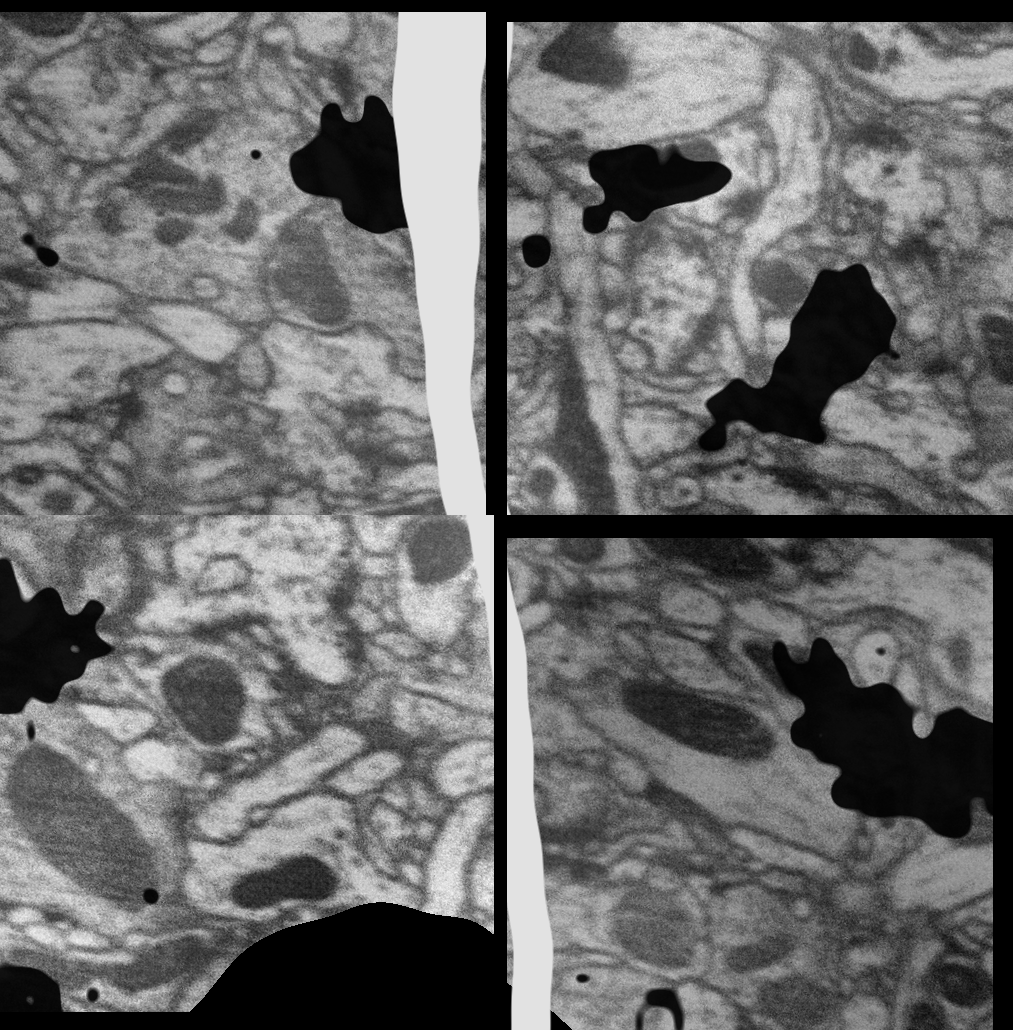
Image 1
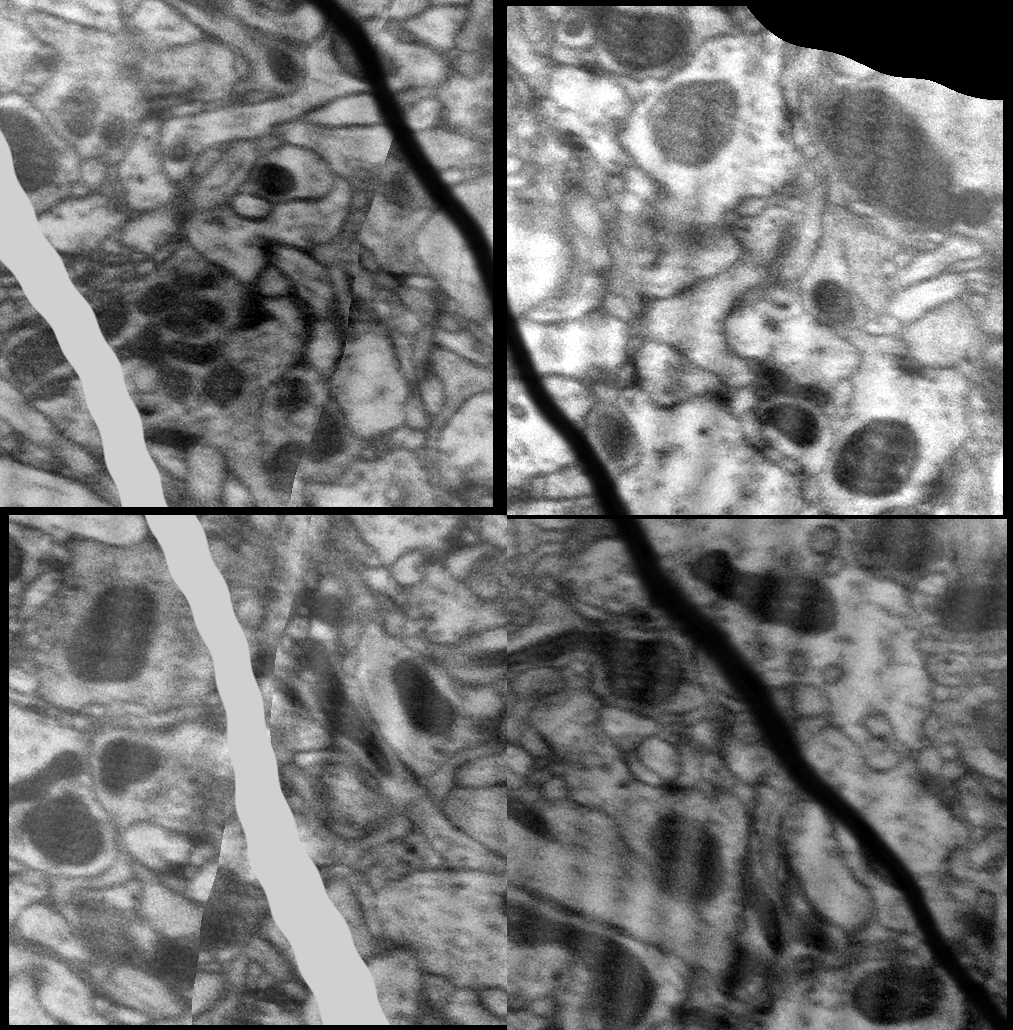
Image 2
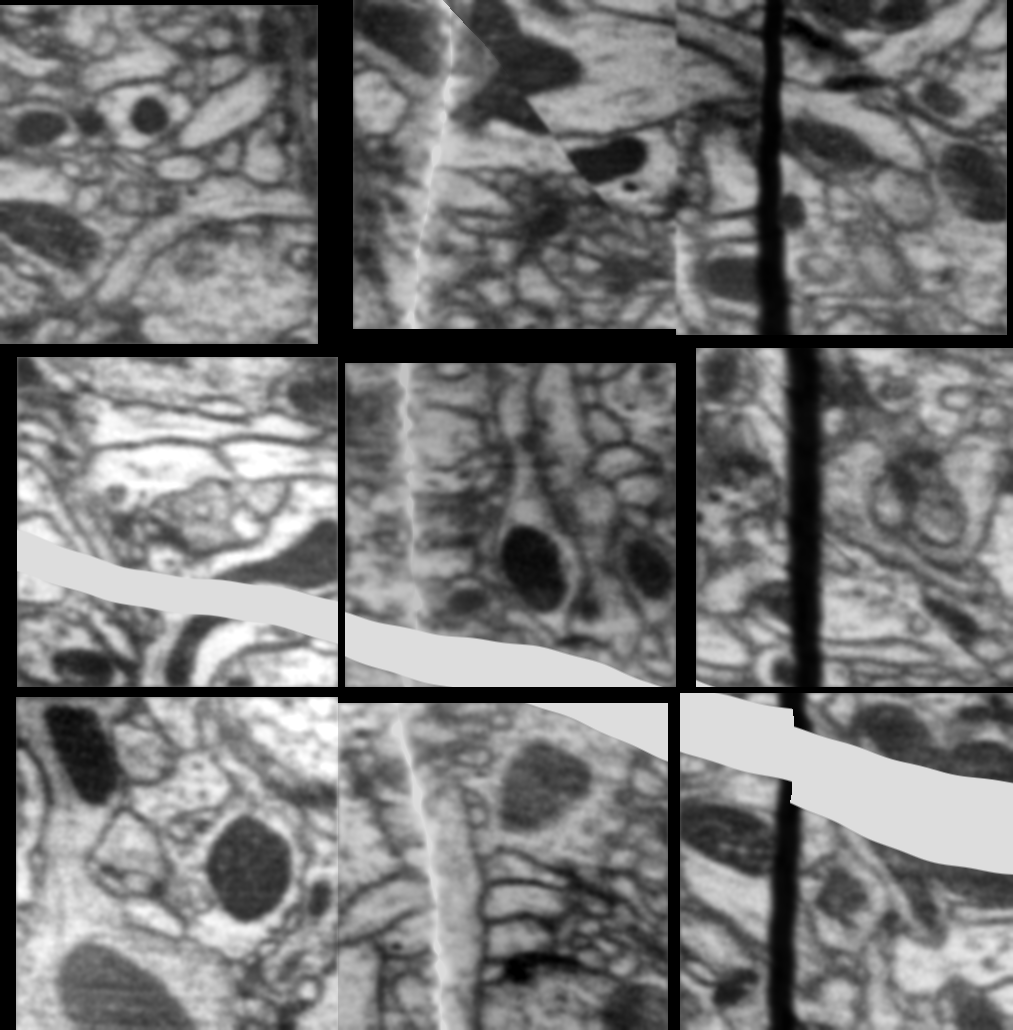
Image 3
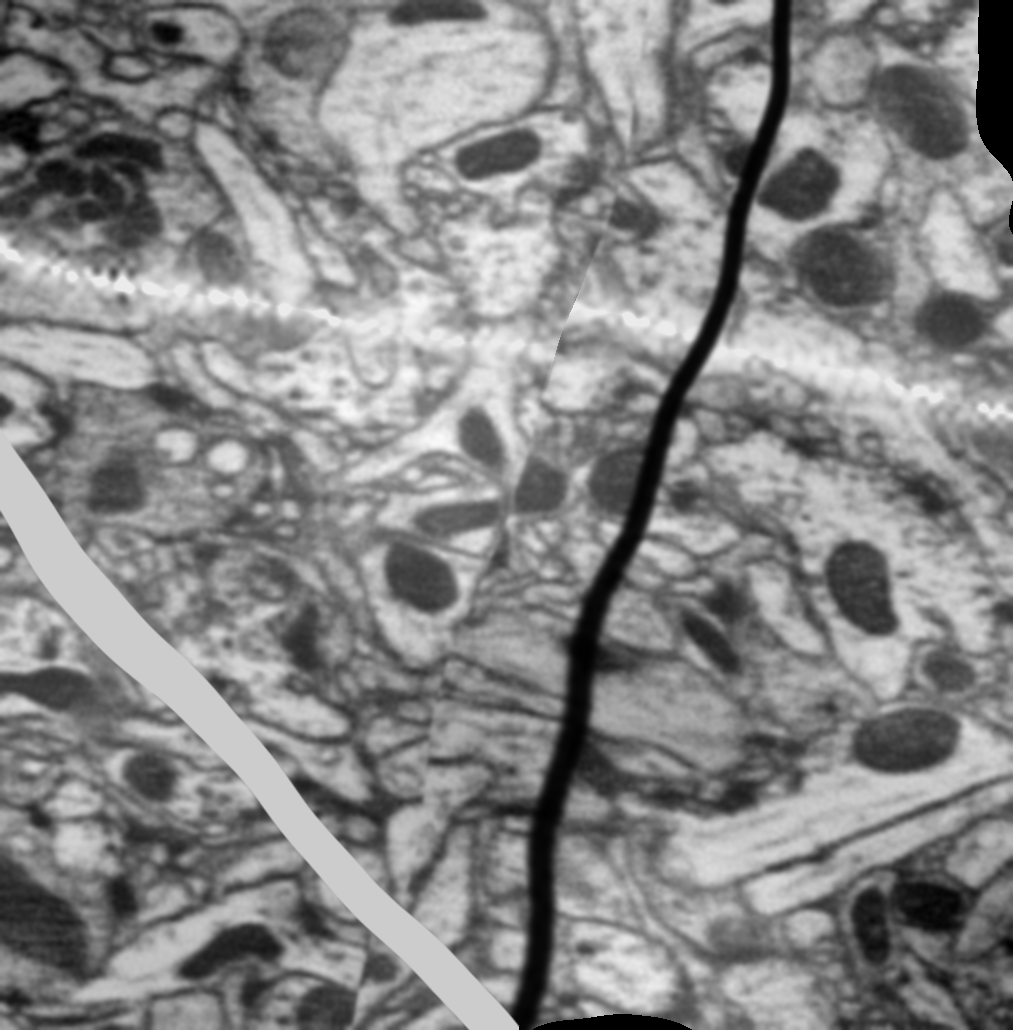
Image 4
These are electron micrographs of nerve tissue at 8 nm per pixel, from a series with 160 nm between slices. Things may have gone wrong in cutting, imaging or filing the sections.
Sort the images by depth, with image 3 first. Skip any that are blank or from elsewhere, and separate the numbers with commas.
3, 1, 4, 2

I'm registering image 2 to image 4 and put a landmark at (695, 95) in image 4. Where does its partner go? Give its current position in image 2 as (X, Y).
(732, 344)

